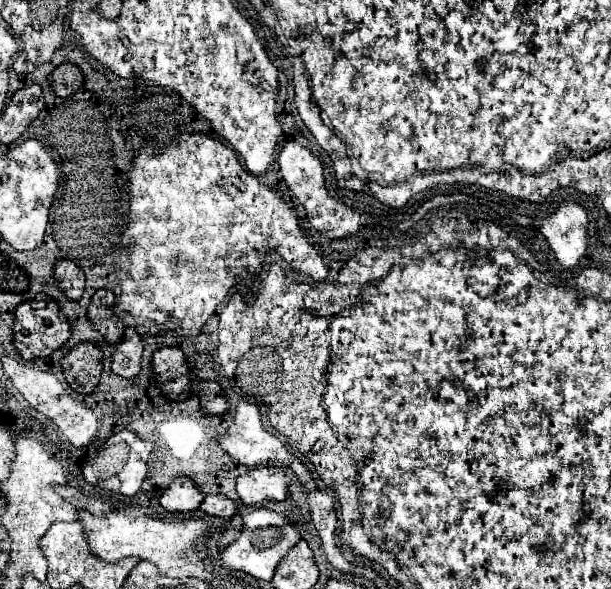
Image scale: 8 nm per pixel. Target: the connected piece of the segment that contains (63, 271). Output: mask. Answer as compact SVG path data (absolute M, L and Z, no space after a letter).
M68 258L58 260L56 266L54 266L54 276L56 276L58 288L62 288L70 300L80 300L82 298L86 276L84 276L80 266L76 266Z

